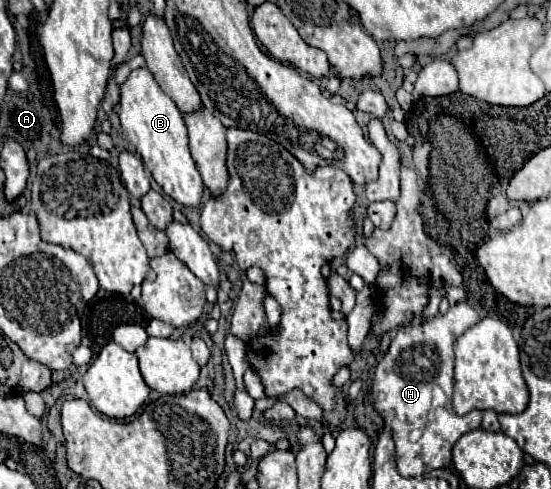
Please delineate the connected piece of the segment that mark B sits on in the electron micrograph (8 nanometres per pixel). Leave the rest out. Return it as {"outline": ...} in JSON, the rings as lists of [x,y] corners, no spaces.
{"outline":[[[149,69],[131,71],[127,81],[119,87],[121,95],[121,127],[127,139],[135,145],[145,167],[151,171],[157,185],[177,203],[187,209],[195,209],[203,197],[203,179],[189,153],[187,127],[179,107],[161,91]]]}

